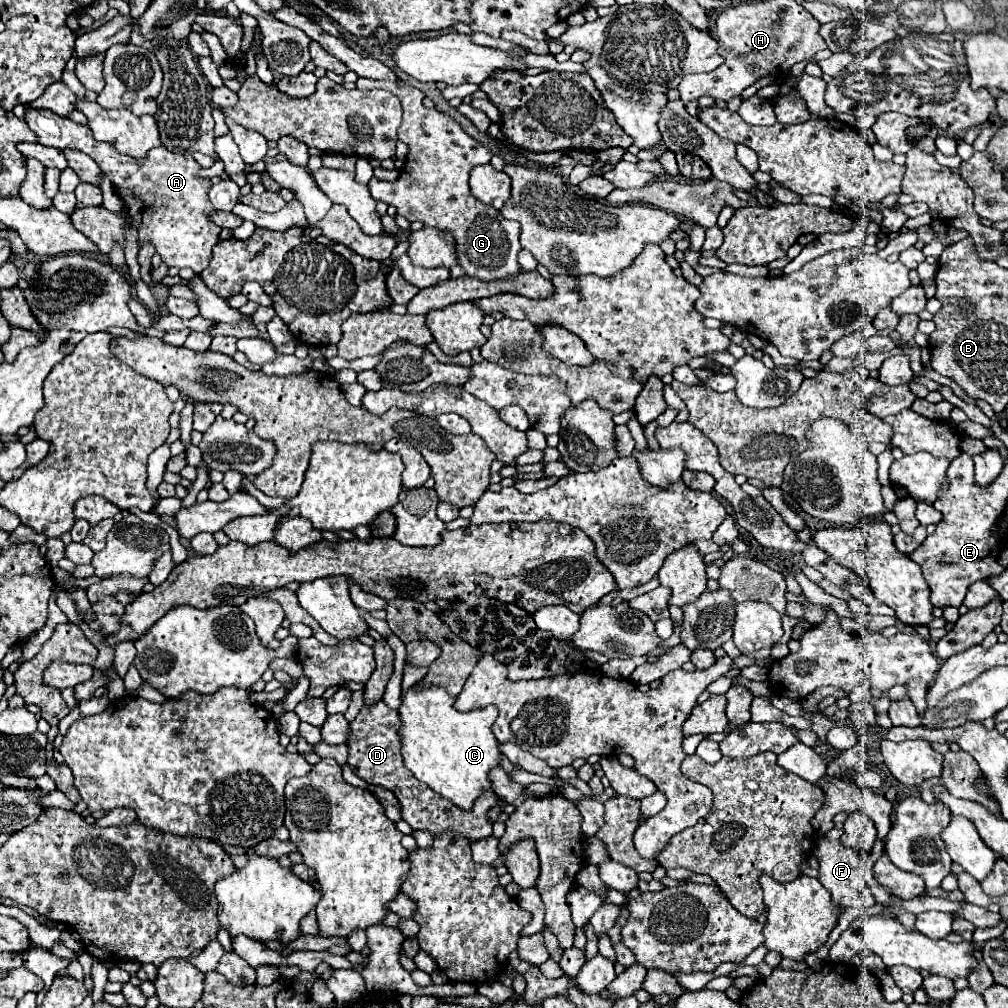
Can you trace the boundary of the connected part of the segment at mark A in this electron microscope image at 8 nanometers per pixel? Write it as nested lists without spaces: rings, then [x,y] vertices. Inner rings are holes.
[[[26,110],[26,124],[38,134],[38,142],[44,146],[54,148],[74,148],[80,150],[100,166],[100,170],[112,180],[114,192],[124,202],[120,212],[110,212],[104,206],[92,208],[78,208],[74,210],[72,224],[84,236],[88,236],[104,254],[110,254],[114,244],[126,246],[126,232],[128,228],[136,228],[138,232],[138,246],[152,244],[156,254],[160,254],[166,266],[176,268],[192,268],[200,274],[210,258],[212,248],[218,244],[220,226],[212,224],[208,214],[214,214],[214,206],[210,204],[208,190],[212,186],[210,178],[198,176],[200,166],[190,154],[176,154],[164,146],[152,148],[146,158],[134,160],[126,154],[120,154],[108,142],[96,142],[92,132],[84,124],[76,124],[70,118],[62,118],[50,110]]]

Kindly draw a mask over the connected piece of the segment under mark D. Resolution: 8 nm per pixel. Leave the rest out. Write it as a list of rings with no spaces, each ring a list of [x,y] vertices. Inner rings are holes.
[[[378,702],[370,708],[362,706],[358,716],[350,722],[350,728],[352,736],[348,742],[348,766],[366,782],[392,790],[398,802],[402,804],[402,820],[406,820],[412,826],[412,830],[428,830],[434,836],[440,836],[450,830],[468,838],[470,842],[488,838],[492,834],[492,822],[486,816],[486,812],[498,802],[492,790],[484,792],[476,800],[476,808],[472,812],[464,812],[452,802],[444,800],[434,790],[430,790],[428,786],[424,786],[418,778],[412,778],[412,772],[404,766],[400,758],[400,714],[396,710],[390,710],[384,702]]]

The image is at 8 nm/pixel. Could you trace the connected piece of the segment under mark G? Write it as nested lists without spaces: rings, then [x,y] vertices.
[[[358,78],[356,88],[374,90],[384,88],[396,94],[404,108],[402,128],[398,128],[398,138],[408,144],[410,152],[406,156],[406,164],[394,182],[382,182],[372,178],[368,188],[374,200],[382,200],[386,204],[394,204],[398,214],[406,220],[420,220],[426,228],[436,228],[440,232],[450,232],[456,242],[458,264],[464,268],[468,276],[480,280],[502,280],[520,274],[518,252],[522,250],[518,236],[520,224],[506,220],[498,210],[482,204],[472,196],[468,186],[468,174],[478,164],[488,164],[492,152],[470,138],[458,122],[454,122],[448,114],[438,112],[436,108],[424,108],[422,98],[424,92],[410,84],[394,84],[384,80],[368,80]]]

